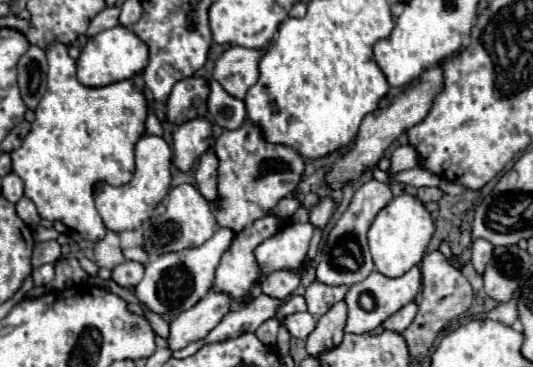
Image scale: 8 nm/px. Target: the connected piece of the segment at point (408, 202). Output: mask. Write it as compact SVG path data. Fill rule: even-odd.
M407 193L393 197L377 213L377 217L369 229L369 249L371 249L377 271L387 277L399 277L399 275L407 273L413 265L421 263L423 253L433 237L433 231L435 231L433 217L417 197L407 195Z

